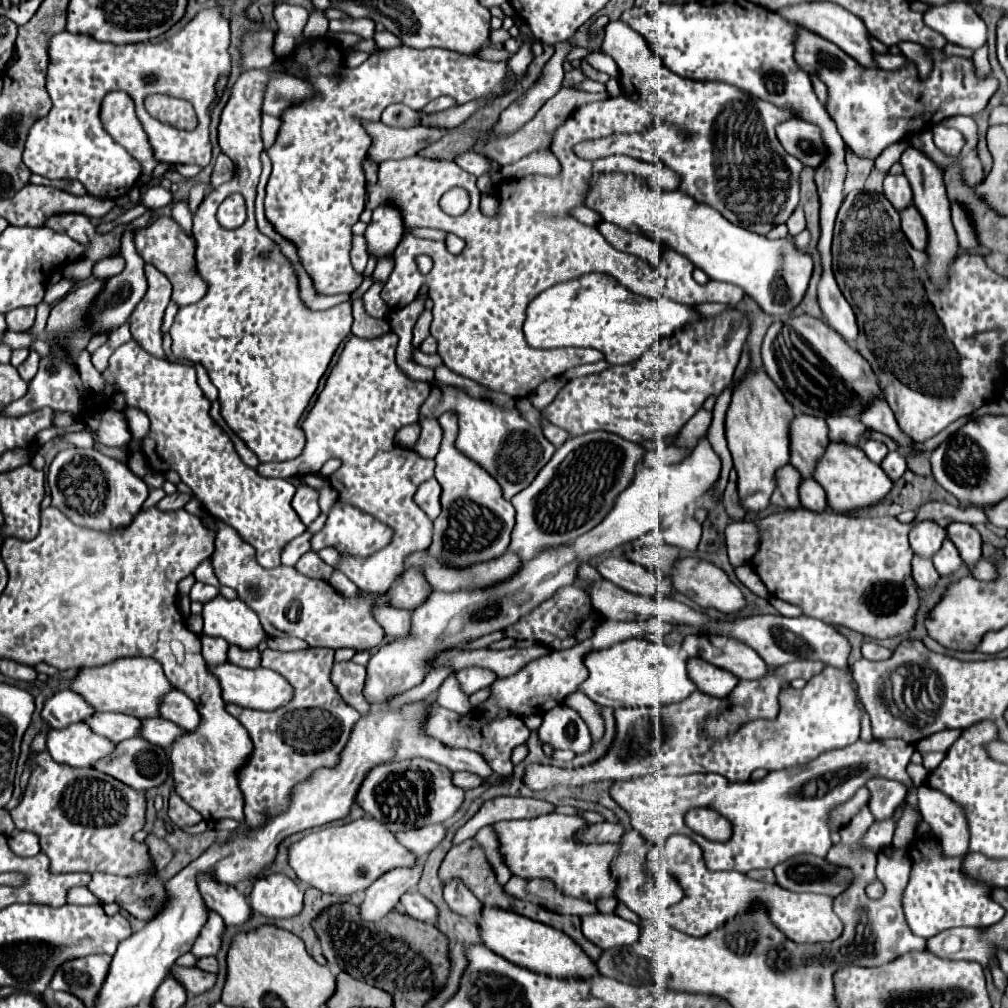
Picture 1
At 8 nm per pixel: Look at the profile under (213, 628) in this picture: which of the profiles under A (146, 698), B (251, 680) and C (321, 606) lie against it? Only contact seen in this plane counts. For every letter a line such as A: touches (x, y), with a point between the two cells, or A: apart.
A: apart
B: apart
C: touches (254, 613)

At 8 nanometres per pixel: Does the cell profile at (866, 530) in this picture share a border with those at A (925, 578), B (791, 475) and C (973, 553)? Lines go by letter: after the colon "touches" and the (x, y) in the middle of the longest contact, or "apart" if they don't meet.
A: touches (911, 571)
B: touches (788, 508)
C: touches (961, 521)

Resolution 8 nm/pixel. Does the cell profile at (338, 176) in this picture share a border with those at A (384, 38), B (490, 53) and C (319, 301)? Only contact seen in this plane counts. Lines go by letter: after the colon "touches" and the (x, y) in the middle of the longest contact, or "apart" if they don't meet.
A: touches (393, 47)
B: touches (489, 60)
C: touches (315, 285)

